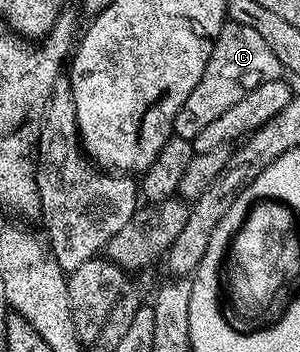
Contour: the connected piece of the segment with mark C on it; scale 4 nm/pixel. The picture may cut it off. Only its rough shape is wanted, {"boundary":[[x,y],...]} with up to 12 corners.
{"boundary":[[226,21],[175,116],[192,140],[282,77],[255,28]]}

